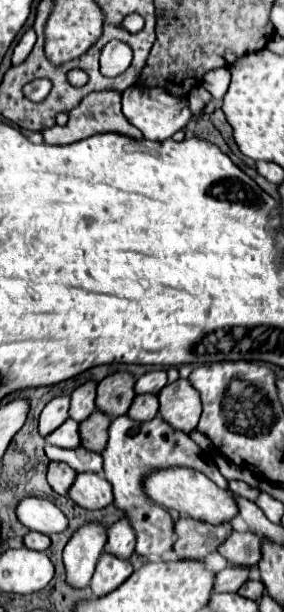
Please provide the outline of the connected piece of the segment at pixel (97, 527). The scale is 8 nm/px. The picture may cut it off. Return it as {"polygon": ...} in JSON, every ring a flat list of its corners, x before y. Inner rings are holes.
{"polygon":[[90,521,84,523,66,543,64,547,64,565,66,565,66,579,72,587,86,587,98,563,98,557,108,541,108,529,98,523]]}

